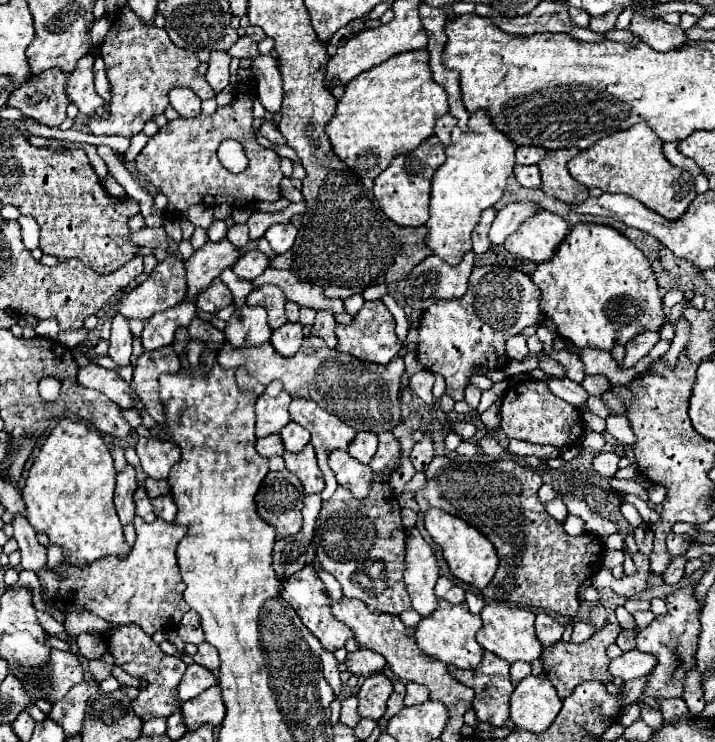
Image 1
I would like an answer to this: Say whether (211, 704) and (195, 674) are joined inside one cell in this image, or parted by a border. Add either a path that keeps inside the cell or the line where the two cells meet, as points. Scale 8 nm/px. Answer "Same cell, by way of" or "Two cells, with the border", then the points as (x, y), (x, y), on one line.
Two cells, with the border (182, 703), (191, 700), (191, 698), (198, 696), (207, 688), (217, 684)

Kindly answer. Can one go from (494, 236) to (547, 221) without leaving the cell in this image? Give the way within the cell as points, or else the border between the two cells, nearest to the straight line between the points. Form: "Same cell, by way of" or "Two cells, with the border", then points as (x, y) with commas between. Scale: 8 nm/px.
Two cells, with the border (504, 245), (505, 240), (511, 234), (513, 234), (513, 232), (516, 232), (519, 229), (519, 226), (525, 220), (530, 219), (530, 217), (540, 209)

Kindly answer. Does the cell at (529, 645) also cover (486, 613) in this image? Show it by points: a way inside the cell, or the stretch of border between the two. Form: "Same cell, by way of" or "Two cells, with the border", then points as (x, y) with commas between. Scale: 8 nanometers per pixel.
Same cell, by way of (509, 633)

